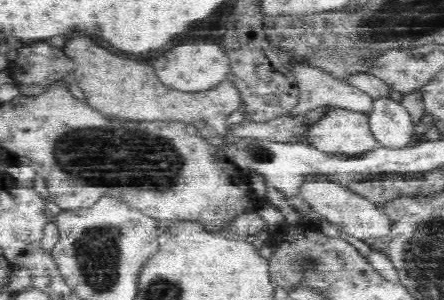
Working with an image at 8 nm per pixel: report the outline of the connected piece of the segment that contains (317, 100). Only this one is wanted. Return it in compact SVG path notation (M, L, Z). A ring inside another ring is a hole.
M299 65L291 68L300 89L298 105L292 113L307 113L323 105L364 113L374 108L375 99L347 81L335 79L314 67Z

